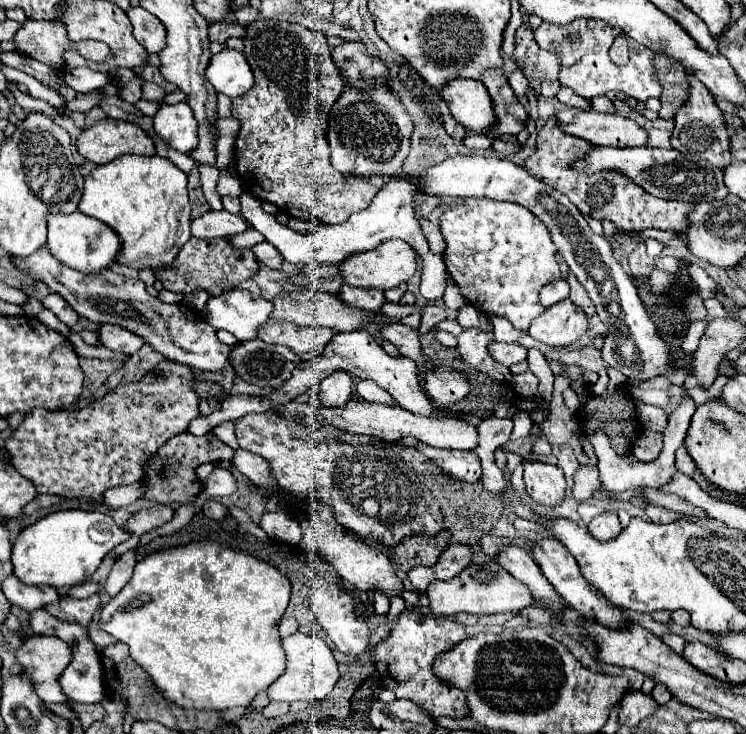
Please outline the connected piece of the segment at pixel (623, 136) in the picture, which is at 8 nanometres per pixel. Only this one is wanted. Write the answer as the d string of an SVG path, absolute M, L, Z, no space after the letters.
M559 109L555 111L559 129L589 141L591 145L611 145L611 147L637 147L647 143L647 133L633 119L619 113L607 115L599 111L579 111L579 109Z

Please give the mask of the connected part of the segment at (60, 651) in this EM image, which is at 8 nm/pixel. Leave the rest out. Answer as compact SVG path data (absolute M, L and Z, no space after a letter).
M31 635L17 651L17 661L23 671L37 683L37 695L45 703L67 703L67 695L57 683L57 677L72 660L69 644L59 637Z

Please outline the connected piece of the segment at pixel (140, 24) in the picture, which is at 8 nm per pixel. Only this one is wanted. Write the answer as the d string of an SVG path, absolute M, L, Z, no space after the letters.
M139 5L129 7L127 15L131 19L135 39L145 47L148 54L158 54L165 45L165 27L163 27L163 23Z

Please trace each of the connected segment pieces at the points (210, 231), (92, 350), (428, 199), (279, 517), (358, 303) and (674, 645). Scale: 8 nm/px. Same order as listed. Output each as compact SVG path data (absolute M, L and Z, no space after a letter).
M225 209L221 211L209 211L201 215L199 219L193 219L191 233L199 239L213 239L213 237L229 237L235 233L243 233L249 229L249 221L245 221L241 215L233 215Z
M72 332L68 337L70 343L73 345L74 351L81 358L86 359L101 359L101 360L112 360L118 359L121 361L126 361L129 359L129 356L123 353L113 352L103 345L87 345L79 333Z
M419 195L415 199L415 205L417 205L417 215L419 217L429 217L435 207L443 205L443 199L441 197L433 197L433 195L423 195L423 197Z
M281 511L265 513L261 519L261 529L265 529L269 537L275 537L275 539L281 539L293 545L297 545L303 537L299 523Z
M341 285L341 291L339 291L341 299L351 305L351 307L357 307L357 309L363 309L363 311L371 311L371 313L379 313L383 303L387 301L383 291L375 291L375 289L355 289L355 287L349 287L349 285Z
M667 633L667 635L663 635L661 639L663 639L663 643L665 643L667 647L671 647L673 651L677 651L677 653L681 655L683 645L685 645L685 639L683 639L683 637L679 637L679 635L675 635L675 633Z

